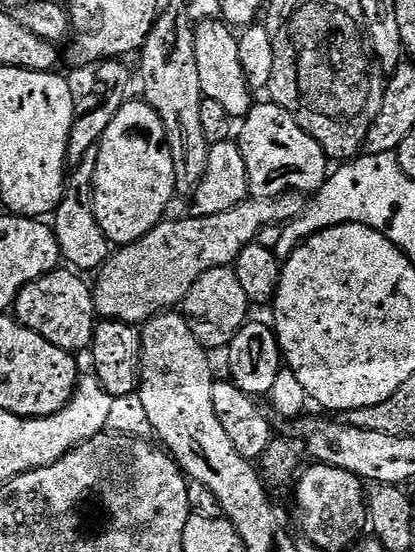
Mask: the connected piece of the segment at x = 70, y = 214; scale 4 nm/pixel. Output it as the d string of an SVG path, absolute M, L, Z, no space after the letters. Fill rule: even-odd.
M97 147L87 149L81 163L72 168L71 178L68 180L65 196L57 206L55 214L51 219L51 226L57 244L61 250L61 258L70 268L78 272L96 272L105 266L111 254L109 238L99 229L99 221L93 212L93 178L97 168Z

